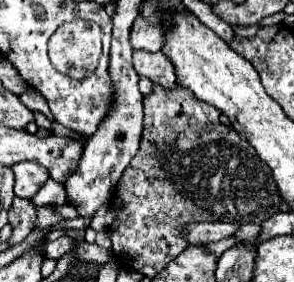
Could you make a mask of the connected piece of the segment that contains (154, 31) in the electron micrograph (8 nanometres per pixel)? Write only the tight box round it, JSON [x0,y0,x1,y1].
[131,16,163,52]

